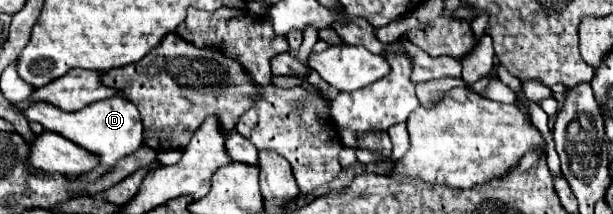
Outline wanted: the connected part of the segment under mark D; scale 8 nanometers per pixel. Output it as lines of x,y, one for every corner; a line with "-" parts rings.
111,96
105,100
97,100
77,112
65,112
49,102
31,102
27,104
27,108
23,108
23,116
29,122
39,122
43,124
45,130
51,132
59,132
61,136
65,136
67,140
79,144
81,148
91,150
93,154
97,154
101,158
101,166
97,170
93,170
91,174
83,174
79,178
75,178
69,186
71,196
83,192
85,184
91,180
97,180
109,166
113,166
119,158
133,154
141,144
143,144
143,124
141,124
141,114
137,110
137,106
133,102
129,102
127,98
121,96

